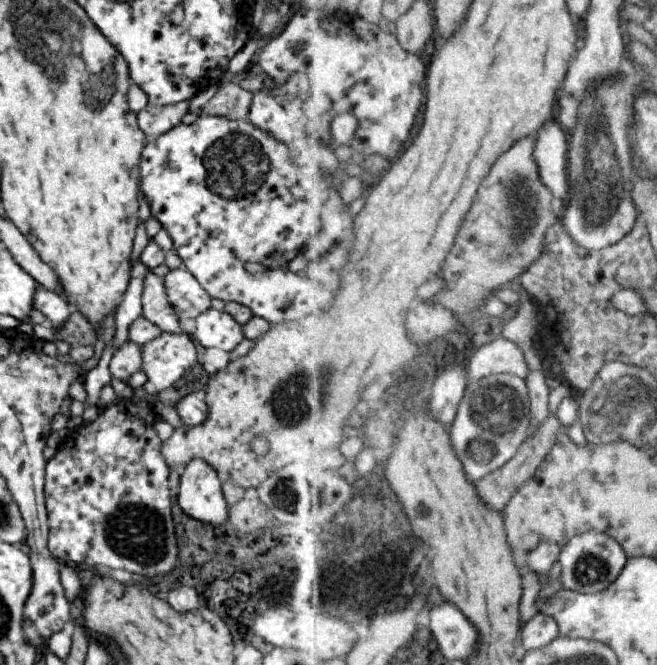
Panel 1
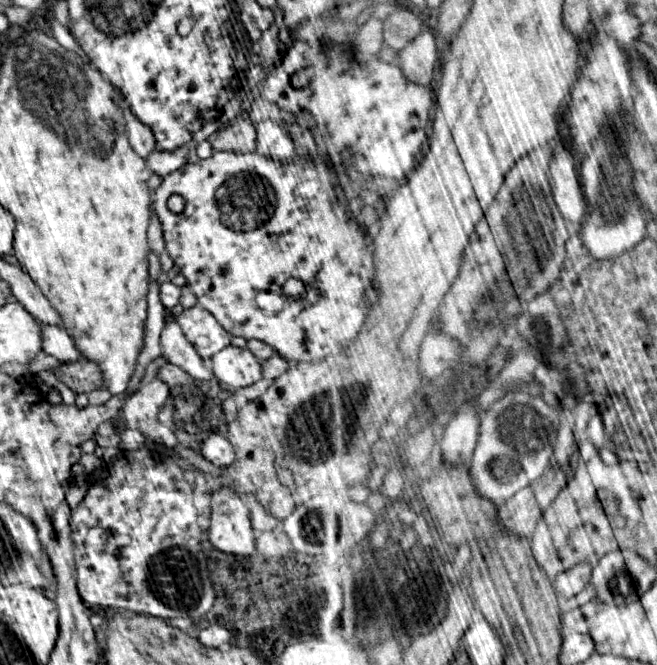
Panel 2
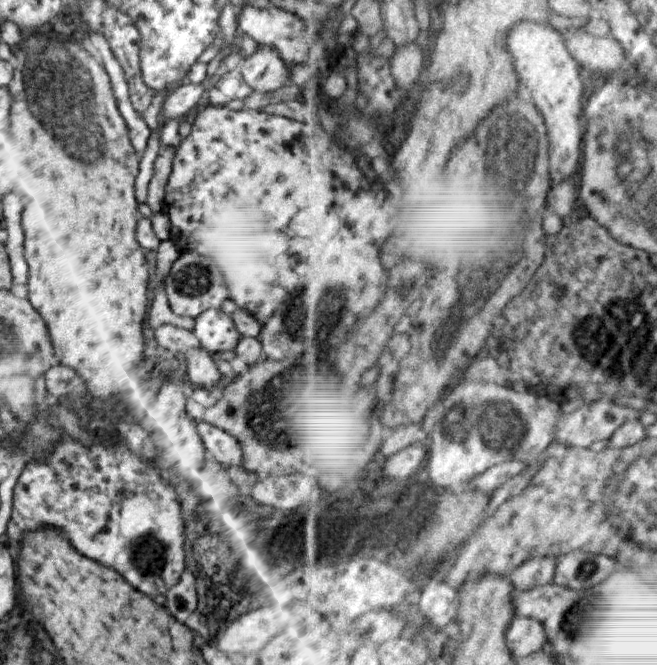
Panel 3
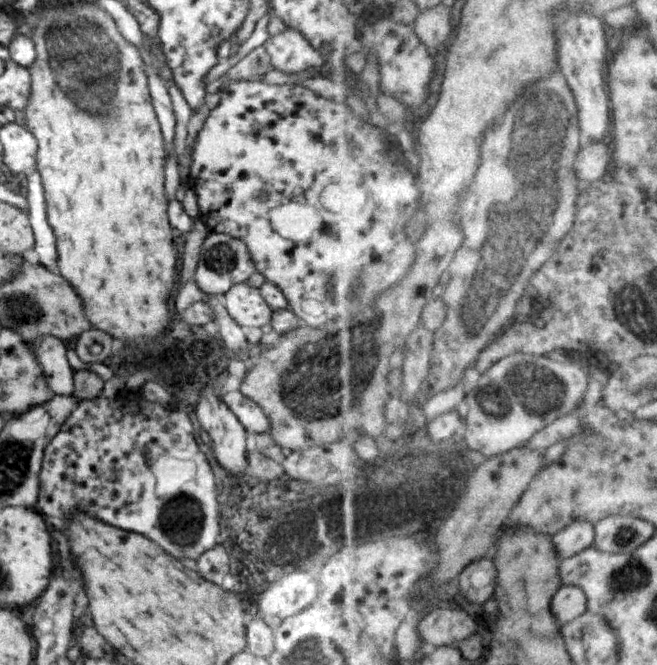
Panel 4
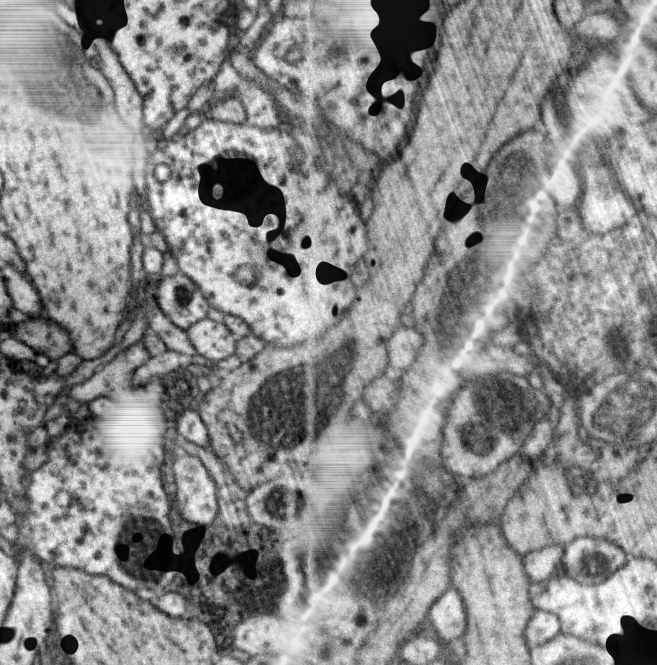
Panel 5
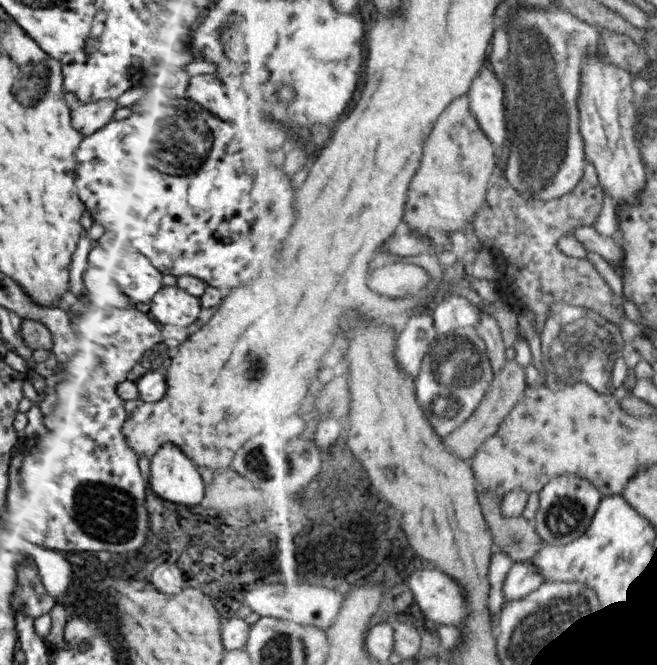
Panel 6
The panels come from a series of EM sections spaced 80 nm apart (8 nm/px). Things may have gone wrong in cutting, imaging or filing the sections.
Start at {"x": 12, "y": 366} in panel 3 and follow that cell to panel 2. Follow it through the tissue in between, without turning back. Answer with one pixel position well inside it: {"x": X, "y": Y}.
{"x": 82, "y": 377}

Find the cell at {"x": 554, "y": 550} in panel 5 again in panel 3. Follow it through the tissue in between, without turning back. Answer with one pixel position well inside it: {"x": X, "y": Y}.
{"x": 539, "y": 572}

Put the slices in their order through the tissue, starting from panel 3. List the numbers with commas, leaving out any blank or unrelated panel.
3, 4, 5, 2, 1, 6

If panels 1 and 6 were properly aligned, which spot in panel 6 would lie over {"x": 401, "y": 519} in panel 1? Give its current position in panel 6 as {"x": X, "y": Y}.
{"x": 370, "y": 482}

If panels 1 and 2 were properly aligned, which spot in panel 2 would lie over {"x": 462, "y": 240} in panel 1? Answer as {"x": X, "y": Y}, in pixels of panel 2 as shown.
{"x": 476, "y": 261}

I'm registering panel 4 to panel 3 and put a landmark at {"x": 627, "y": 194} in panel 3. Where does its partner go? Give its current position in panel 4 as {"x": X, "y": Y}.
{"x": 656, "y": 162}

